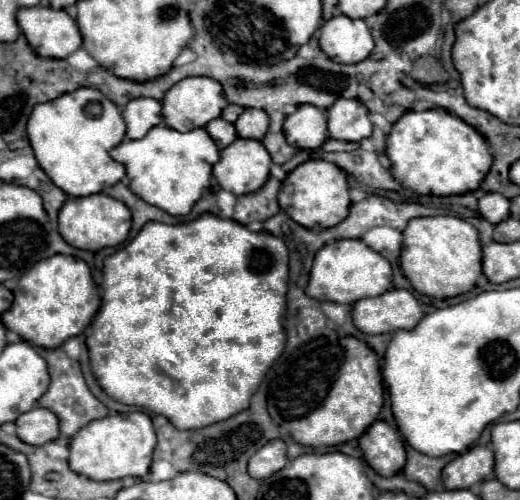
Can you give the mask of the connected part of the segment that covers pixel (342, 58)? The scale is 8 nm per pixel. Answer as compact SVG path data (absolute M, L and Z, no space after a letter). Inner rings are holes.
M334 16L320 28L320 48L334 62L356 64L370 56L374 42L364 20Z

